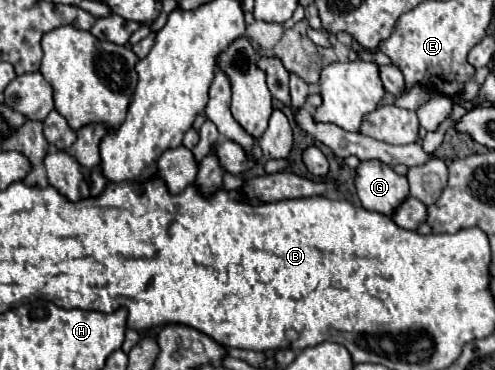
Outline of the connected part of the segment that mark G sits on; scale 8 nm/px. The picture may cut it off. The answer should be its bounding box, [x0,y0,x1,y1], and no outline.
[355,159,409,215]

